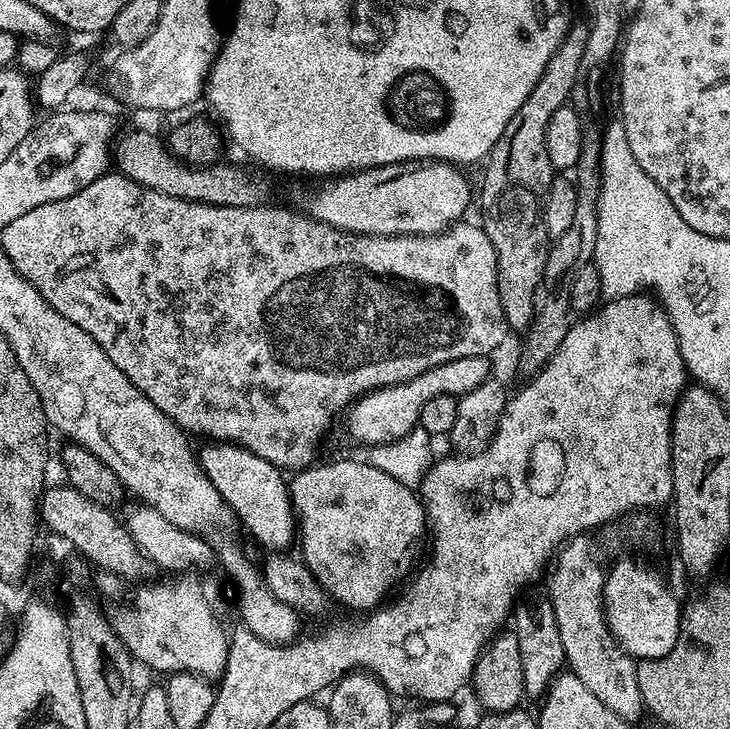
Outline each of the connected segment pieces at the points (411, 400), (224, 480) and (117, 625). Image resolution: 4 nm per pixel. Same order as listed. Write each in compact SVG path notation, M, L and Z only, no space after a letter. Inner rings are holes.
M467 356L458 358L454 362L446 362L437 368L426 370L418 374L418 378L408 381L406 384L395 384L389 388L377 388L375 392L361 396L355 404L347 409L348 436L357 440L363 446L375 446L389 444L419 425L419 415L422 414L422 406L432 398L439 395L450 395L457 398L465 396L474 386L482 386L484 380L489 379L488 356Z
M223 442L205 443L205 448L198 452L198 463L206 478L222 494L230 506L239 527L245 528L269 553L280 554L293 547L298 536L296 513L292 510L292 493L289 481L281 469L276 468L266 458L239 448L236 444Z
M176 574L171 578L164 578L168 580L157 579L137 587L140 589L133 594L132 601L125 608L118 609L116 617L112 616L110 623L137 665L145 664L146 667L153 668L156 672L166 672L165 674L188 672L206 681L216 682L226 670L230 636L227 631L224 633L224 628L220 625L211 602L204 597L204 588L196 576L199 575Z

